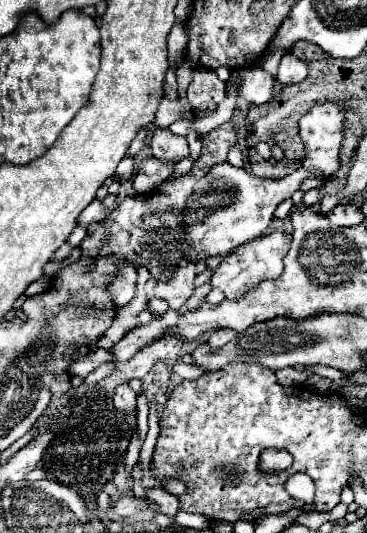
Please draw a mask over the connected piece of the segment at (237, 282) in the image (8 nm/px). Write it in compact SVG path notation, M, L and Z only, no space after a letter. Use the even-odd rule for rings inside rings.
M280 230L272 232L272 234L266 234L266 236L260 236L256 238L254 242L248 242L248 244L242 244L240 248L236 248L228 258L224 258L220 262L220 266L214 270L214 276L210 280L212 288L218 288L226 294L226 298L240 298L244 292L248 292L250 288L254 288L258 282L262 280L272 280L276 276L280 276L284 264L282 264L282 258L286 256L288 248L290 248L290 234L284 234Z

